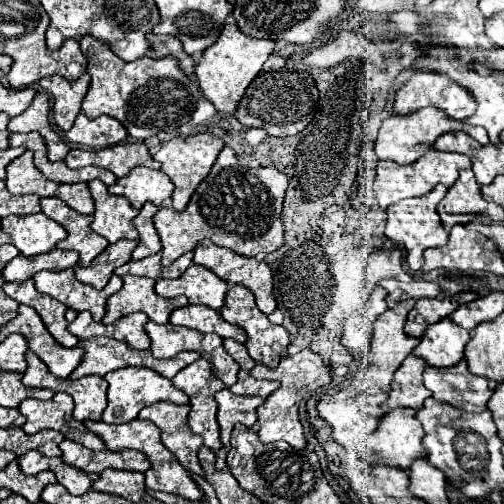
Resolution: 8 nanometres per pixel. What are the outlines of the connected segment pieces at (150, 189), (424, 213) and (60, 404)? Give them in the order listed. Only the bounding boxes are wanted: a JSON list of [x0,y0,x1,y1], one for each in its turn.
[[109,166,173,210],[385,184,447,270],[19,392,105,450]]

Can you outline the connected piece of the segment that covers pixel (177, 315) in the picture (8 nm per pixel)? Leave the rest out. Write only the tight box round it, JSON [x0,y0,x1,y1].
[169,304,247,344]

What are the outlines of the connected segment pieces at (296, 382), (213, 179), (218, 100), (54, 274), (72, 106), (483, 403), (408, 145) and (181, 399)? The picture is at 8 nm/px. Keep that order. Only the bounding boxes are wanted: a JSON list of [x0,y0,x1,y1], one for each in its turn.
[[251,350,331,450],[153,148,287,266],[195,22,275,116],[33,268,123,322],[39,72,91,130],[423,358,493,412],[375,108,469,164],[103,368,189,424]]

